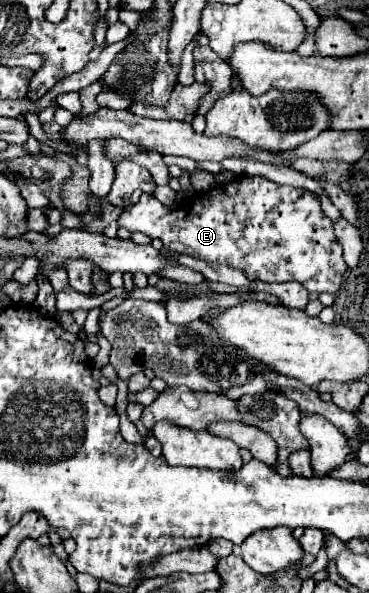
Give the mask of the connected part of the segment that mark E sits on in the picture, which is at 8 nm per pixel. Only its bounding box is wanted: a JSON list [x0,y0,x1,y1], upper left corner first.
[118,176,348,294]

